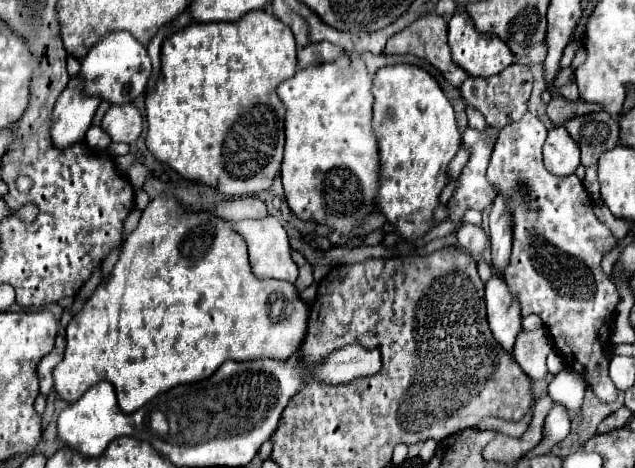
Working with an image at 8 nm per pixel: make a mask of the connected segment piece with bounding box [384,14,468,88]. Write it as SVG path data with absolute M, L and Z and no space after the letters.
M426 14L426 16L422 16L422 18L418 18L416 22L412 22L408 28L404 28L402 32L398 32L398 34L394 34L390 40L388 40L388 44L386 44L386 48L384 48L384 54L412 54L412 56L418 56L418 58L424 58L424 60L428 60L434 68L438 68L442 74L444 74L444 78L452 84L452 86L460 86L466 78L468 78L468 74L462 70L462 68L458 68L454 62L452 62L452 58L450 58L450 48L448 48L448 22L442 18L442 16L438 16L438 14Z

